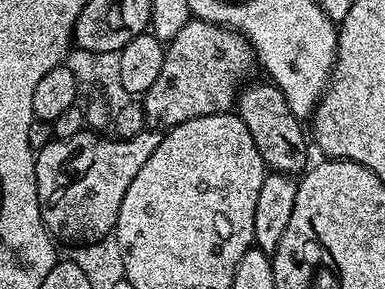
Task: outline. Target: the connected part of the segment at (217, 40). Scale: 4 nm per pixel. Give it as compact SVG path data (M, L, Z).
M195 19L188 20L172 41L167 42L164 51L164 62L158 79L142 94L144 114L148 125L160 131L167 131L175 125L186 123L190 119L198 119L202 115L227 113L236 104L238 90L245 84L246 79L255 70L258 60L252 52L252 45L241 33L235 33L214 23L206 23Z

